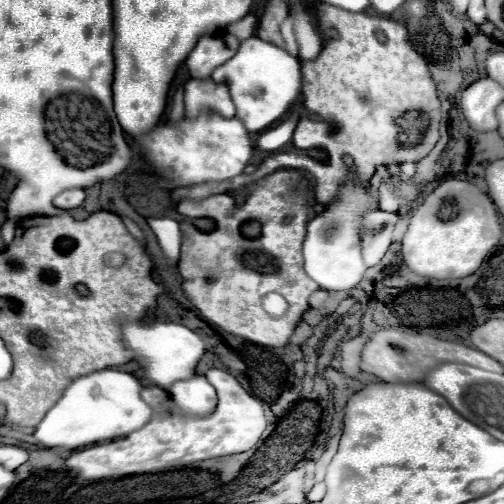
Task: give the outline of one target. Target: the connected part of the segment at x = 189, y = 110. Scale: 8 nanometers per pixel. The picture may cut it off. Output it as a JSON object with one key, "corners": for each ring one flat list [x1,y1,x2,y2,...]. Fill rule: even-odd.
{"corners":[[212,78,188,80,184,84,184,104,188,118,194,118,204,106,218,112,224,118,232,118,236,114,232,98,228,94,228,86,216,84]]}

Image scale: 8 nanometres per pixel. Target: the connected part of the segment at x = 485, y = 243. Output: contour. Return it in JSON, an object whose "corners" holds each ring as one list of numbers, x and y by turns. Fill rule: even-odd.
{"corners":[[448,176,418,206,402,240,406,266,428,278,464,278,474,274,502,238,502,224,492,198,468,180]]}

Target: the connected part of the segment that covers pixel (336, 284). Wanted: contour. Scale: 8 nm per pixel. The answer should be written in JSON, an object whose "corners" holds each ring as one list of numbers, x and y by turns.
{"corners":[[346,182,342,184,338,198,308,222,302,248,304,270,312,280,318,282,322,290,350,290,362,280,366,266,360,254,360,220,368,210,372,210,372,202,374,198,366,186,358,182]]}

